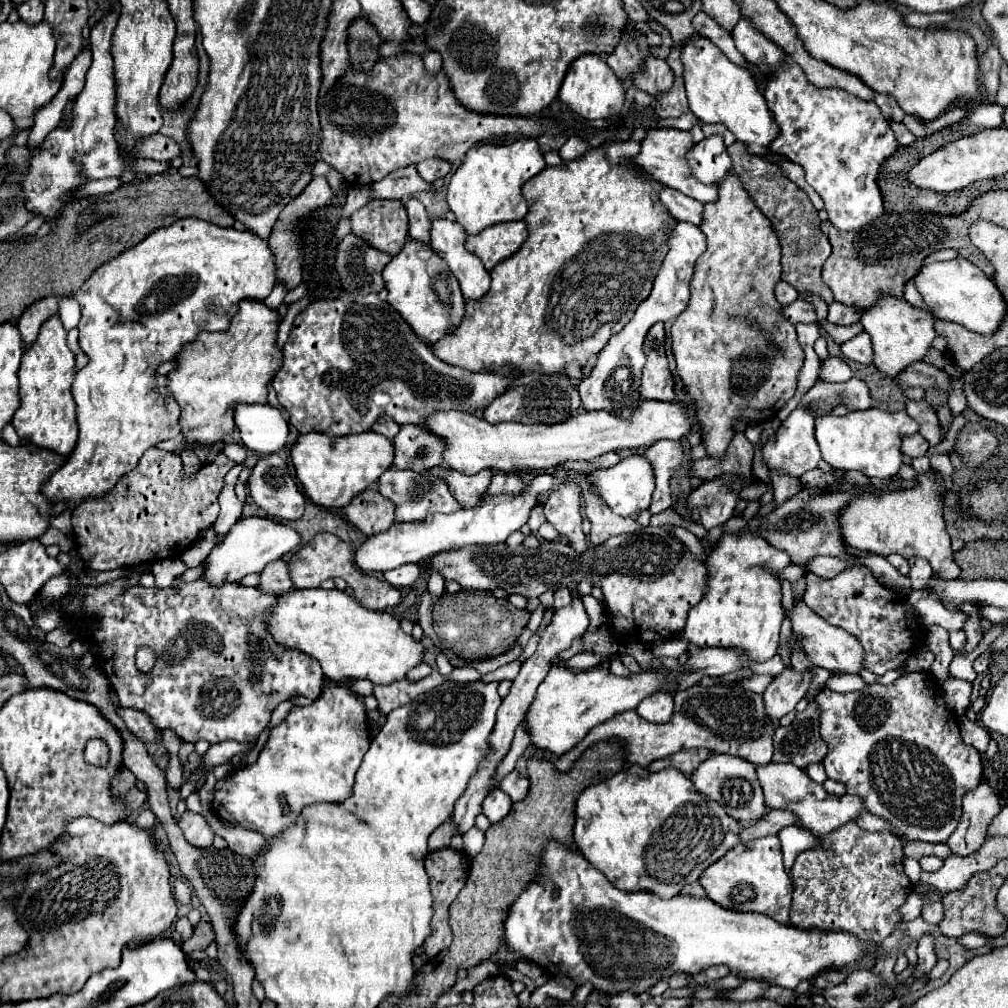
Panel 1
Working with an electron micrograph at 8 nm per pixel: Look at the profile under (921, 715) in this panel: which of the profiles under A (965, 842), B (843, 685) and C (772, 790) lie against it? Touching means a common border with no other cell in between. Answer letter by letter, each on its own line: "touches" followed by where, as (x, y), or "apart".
A: touches (961, 809)
B: touches (845, 692)
C: touches (858, 796)

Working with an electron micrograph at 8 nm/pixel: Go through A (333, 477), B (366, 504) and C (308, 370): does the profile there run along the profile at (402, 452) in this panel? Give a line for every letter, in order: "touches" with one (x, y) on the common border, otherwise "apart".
A: touches (393, 452)
B: apart
C: touches (412, 424)

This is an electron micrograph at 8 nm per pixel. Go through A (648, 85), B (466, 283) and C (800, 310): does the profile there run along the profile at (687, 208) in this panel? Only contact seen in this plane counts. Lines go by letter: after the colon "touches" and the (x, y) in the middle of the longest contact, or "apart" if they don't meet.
A: apart
B: apart
C: apart

